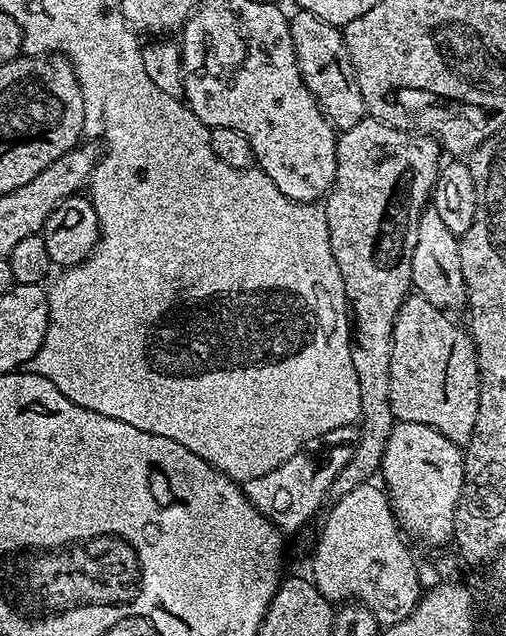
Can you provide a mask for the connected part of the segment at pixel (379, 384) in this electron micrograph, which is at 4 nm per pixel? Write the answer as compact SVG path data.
M360 121L355 123L355 127L344 130L337 139L337 170L333 188L324 198L323 208L329 228L331 255L335 255L335 263L343 275L345 299L349 303L349 346L351 363L355 363L355 375L359 378L361 415L357 445L353 449L351 463L347 463L347 467L343 467L339 475L335 475L332 491L334 498L347 495L347 491L360 485L370 484L381 472L383 451L395 424L389 402L393 328L399 315L399 307L411 293L411 255L415 255L419 219L422 211L430 204L442 164L443 150L435 137L411 135L382 121Z

